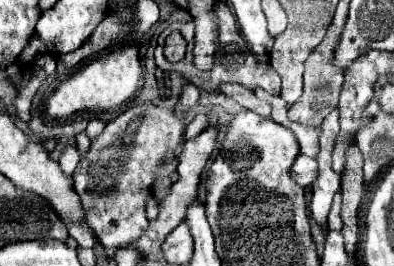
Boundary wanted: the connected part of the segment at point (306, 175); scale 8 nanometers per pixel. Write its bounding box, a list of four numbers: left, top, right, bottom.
[292,155,318,188]

